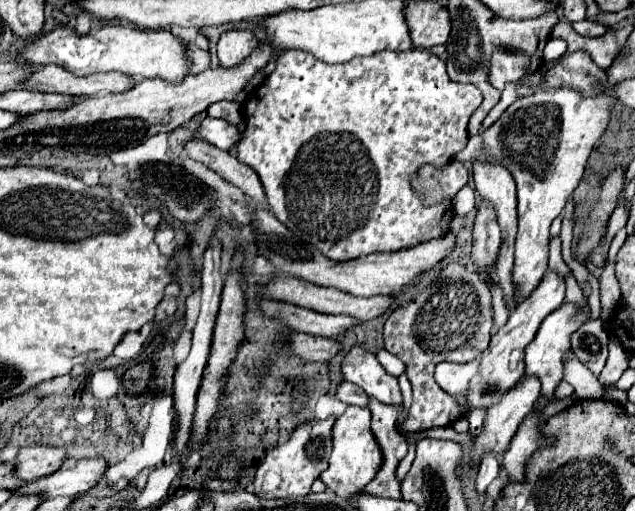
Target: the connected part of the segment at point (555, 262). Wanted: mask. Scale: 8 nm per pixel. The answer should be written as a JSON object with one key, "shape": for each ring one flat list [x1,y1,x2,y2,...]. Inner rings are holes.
{"shape":[[556,237,556,239,550,241,550,267,556,269,556,271,562,273,562,275,564,275,564,271,568,269,568,265,564,263,564,259,562,259,562,255,560,255,560,237]]}

